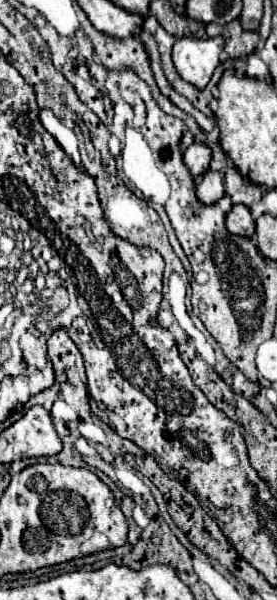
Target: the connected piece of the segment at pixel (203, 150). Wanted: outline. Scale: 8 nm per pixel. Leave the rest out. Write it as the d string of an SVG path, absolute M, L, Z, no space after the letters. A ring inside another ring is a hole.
M194 142L194 144L184 152L184 164L188 166L188 170L190 170L190 174L192 174L194 178L202 176L202 174L208 170L210 160L212 160L212 156L210 156L210 152L208 152L208 146L202 144L202 142Z

